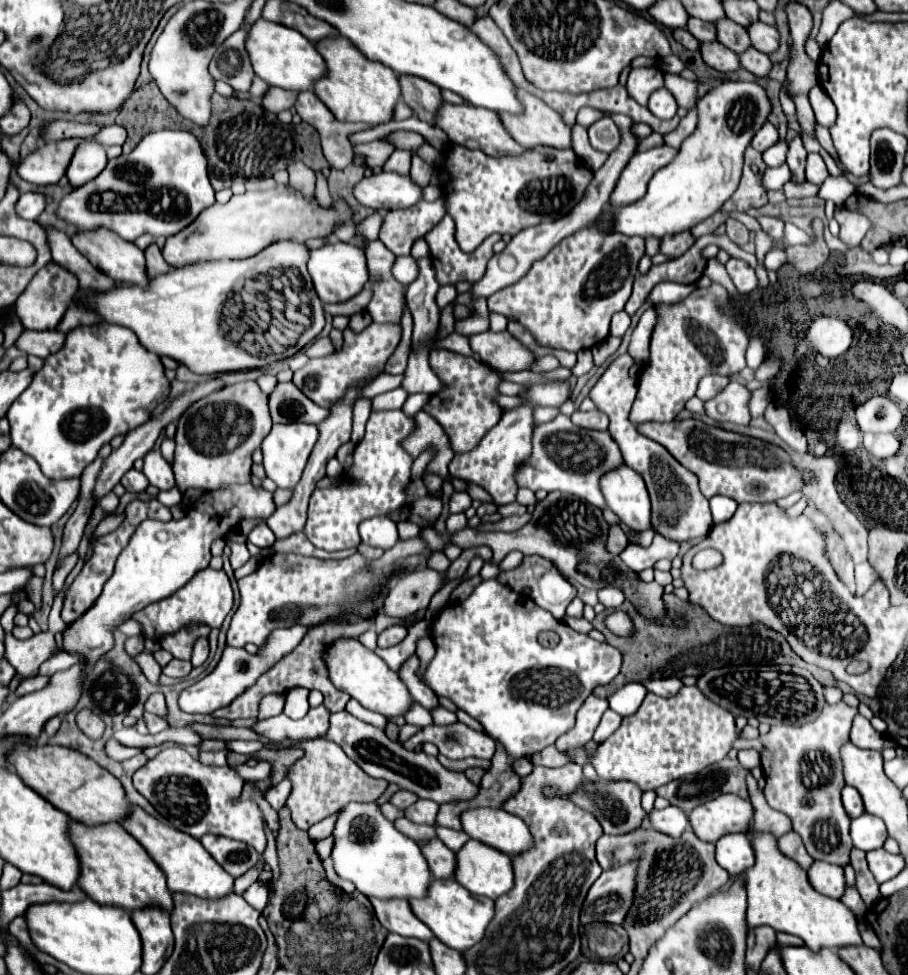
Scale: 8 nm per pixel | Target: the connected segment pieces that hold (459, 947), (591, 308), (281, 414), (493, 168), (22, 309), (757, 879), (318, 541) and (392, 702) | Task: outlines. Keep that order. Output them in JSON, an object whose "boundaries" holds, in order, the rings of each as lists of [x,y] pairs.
{"boundaries":[[[[454,879],[432,881],[432,885],[428,889],[428,897],[414,899],[414,901],[410,901],[410,905],[412,905],[412,911],[416,913],[416,917],[420,917],[420,921],[424,921],[444,945],[448,945],[460,953],[464,953],[464,949],[470,949],[472,945],[476,945],[476,941],[480,941],[480,937],[484,937],[484,929],[488,929],[488,921],[492,921],[492,913],[494,913],[492,899],[488,899],[488,897],[476,899],[476,895],[466,891]]],[[[586,227],[586,229],[580,229],[578,233],[574,233],[574,235],[570,235],[570,237],[566,237],[564,241],[560,241],[544,259],[540,259],[540,261],[536,261],[534,265],[532,265],[532,269],[524,275],[524,279],[520,279],[520,283],[514,283],[512,287],[506,287],[506,289],[502,289],[502,291],[498,291],[498,293],[494,293],[490,299],[488,299],[488,307],[490,307],[490,311],[494,311],[494,313],[500,313],[500,315],[504,315],[506,319],[510,319],[510,321],[518,321],[522,327],[526,327],[530,333],[532,333],[532,337],[536,339],[536,343],[538,345],[542,345],[542,347],[550,347],[550,349],[564,349],[564,351],[572,351],[572,353],[578,353],[580,349],[586,349],[586,347],[594,347],[596,343],[600,343],[600,341],[604,341],[606,337],[608,337],[608,331],[610,331],[610,319],[612,319],[612,315],[616,313],[616,311],[622,311],[624,309],[624,305],[626,305],[626,301],[628,301],[628,297],[630,297],[630,293],[632,293],[632,283],[634,283],[634,277],[636,277],[636,271],[638,271],[638,261],[640,261],[640,257],[644,255],[644,241],[640,239],[640,237],[622,237],[622,235],[600,235],[598,233],[598,229],[592,229],[592,227]]],[[[278,383],[270,395],[272,423],[320,423],[326,419],[328,409],[312,403],[294,383]]],[[[452,145],[446,151],[444,167],[452,175],[452,181],[446,185],[448,215],[452,215],[456,223],[456,241],[460,249],[466,253],[472,253],[492,233],[516,235],[526,227],[564,217],[580,203],[594,177],[594,173],[576,157],[572,149],[558,151],[552,147],[534,147],[528,149],[526,155],[518,155],[518,157],[488,157],[486,153]]],[[[46,265],[44,269],[40,269],[40,273],[36,273],[36,277],[32,279],[32,283],[28,285],[28,289],[24,291],[22,297],[18,297],[16,301],[16,315],[22,321],[24,329],[34,329],[34,331],[48,331],[48,329],[56,329],[58,321],[64,317],[72,297],[78,291],[78,281],[72,273],[68,273],[66,269],[62,269],[60,265]]],[[[762,833],[752,837],[752,847],[756,851],[756,863],[746,871],[746,891],[748,891],[748,911],[746,925],[748,929],[758,925],[770,925],[776,931],[792,933],[804,939],[806,947],[818,953],[820,949],[842,949],[842,947],[860,947],[862,937],[858,929],[860,917],[850,911],[842,901],[824,897],[816,893],[806,877],[806,873],[796,865],[796,861],[778,853],[776,837]]],[[[398,411],[372,413],[366,423],[366,433],[352,453],[352,467],[340,481],[328,489],[316,489],[308,505],[308,521],[304,535],[308,541],[326,551],[340,551],[360,545],[358,523],[376,515],[390,515],[408,507],[406,487],[410,483],[412,455],[404,451],[402,441],[416,429],[414,417]]],[[[338,639],[336,643],[330,645],[326,653],[326,663],[332,683],[350,697],[354,697],[362,707],[382,713],[386,719],[404,717],[412,709],[414,699],[408,693],[404,681],[400,681],[400,675],[394,673],[374,651],[366,649],[360,641]]]]}

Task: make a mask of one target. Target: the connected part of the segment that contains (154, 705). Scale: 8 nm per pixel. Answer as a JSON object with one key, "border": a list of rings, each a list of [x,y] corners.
{"border":[[[152,693],[146,701],[146,711],[148,713],[154,713],[154,715],[160,715],[164,717],[166,715],[166,703],[164,699],[160,699],[160,693]]]}

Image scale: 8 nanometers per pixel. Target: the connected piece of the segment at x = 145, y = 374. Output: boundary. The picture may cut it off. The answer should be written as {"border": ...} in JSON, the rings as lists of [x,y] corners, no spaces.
{"border":[[[112,323],[76,327],[66,333],[64,347],[46,357],[46,365],[34,375],[30,387],[8,409],[12,447],[22,449],[36,459],[42,473],[50,479],[80,477],[84,467],[96,459],[104,443],[150,419],[152,409],[166,399],[168,387],[170,383],[164,377],[160,357],[140,345],[138,337],[128,327]]]}

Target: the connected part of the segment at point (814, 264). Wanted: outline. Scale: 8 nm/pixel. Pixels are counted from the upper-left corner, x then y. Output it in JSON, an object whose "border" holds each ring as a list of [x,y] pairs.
{"border":[[[818,235],[810,247],[806,245],[794,245],[786,249],[786,263],[792,265],[798,273],[808,275],[814,273],[818,267],[822,267],[828,261],[828,247],[824,239]]]}

